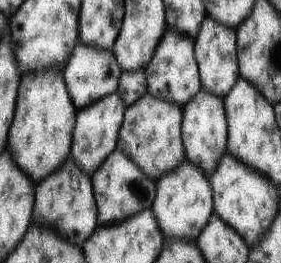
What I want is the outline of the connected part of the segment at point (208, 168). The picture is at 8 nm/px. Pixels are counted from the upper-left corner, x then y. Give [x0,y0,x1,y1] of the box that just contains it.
[181,88,228,176]

